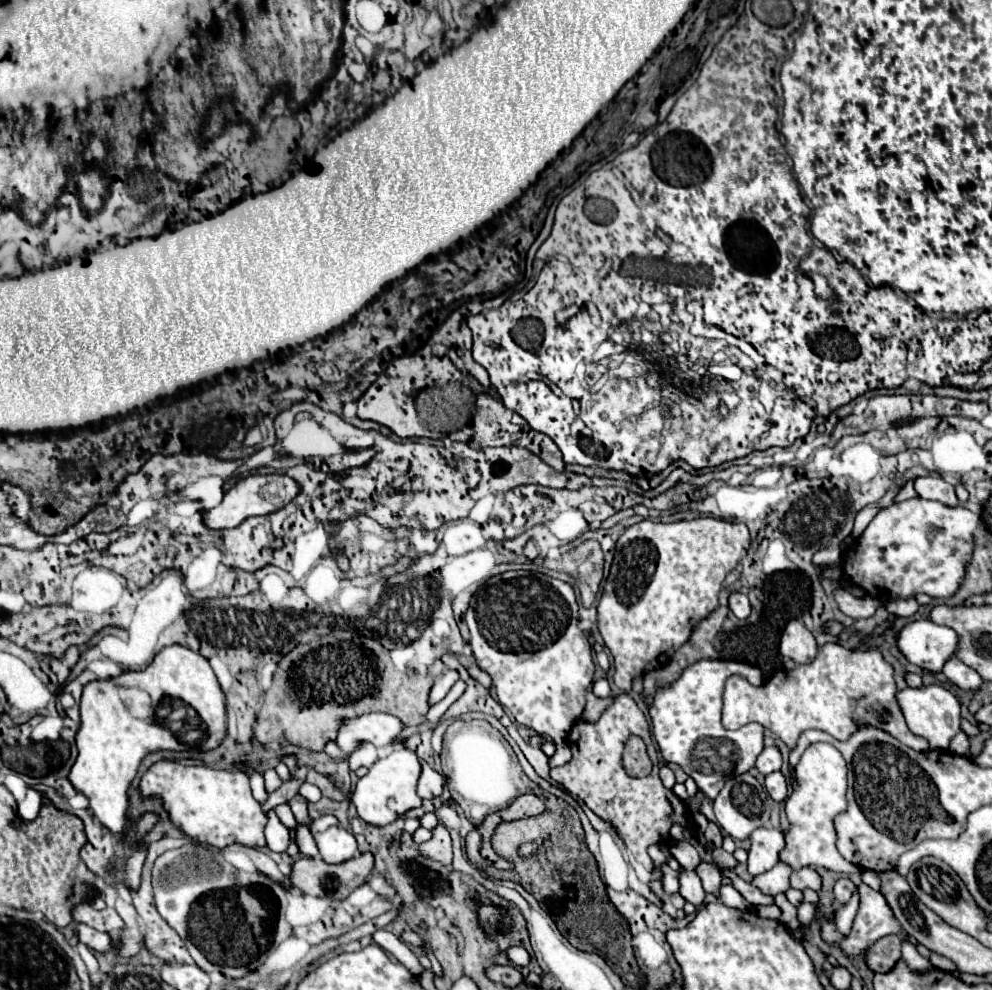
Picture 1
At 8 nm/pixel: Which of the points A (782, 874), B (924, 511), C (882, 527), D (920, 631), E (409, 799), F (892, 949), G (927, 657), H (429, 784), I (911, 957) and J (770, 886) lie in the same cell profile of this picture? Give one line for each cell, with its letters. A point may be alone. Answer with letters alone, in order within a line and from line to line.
A J
B C
D G
E
F
H
I

